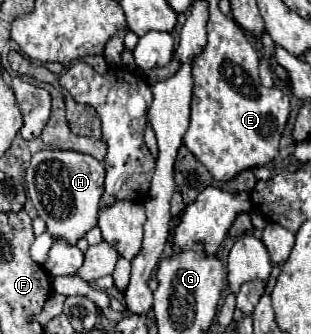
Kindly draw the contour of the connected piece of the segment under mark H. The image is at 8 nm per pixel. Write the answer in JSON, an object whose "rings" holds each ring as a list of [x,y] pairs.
{"rings":[[[45,149],[31,157],[27,169],[27,193],[39,213],[47,223],[47,231],[53,237],[63,237],[75,245],[85,233],[97,225],[97,213],[101,209],[105,181],[105,165],[91,155],[79,151]]]}

